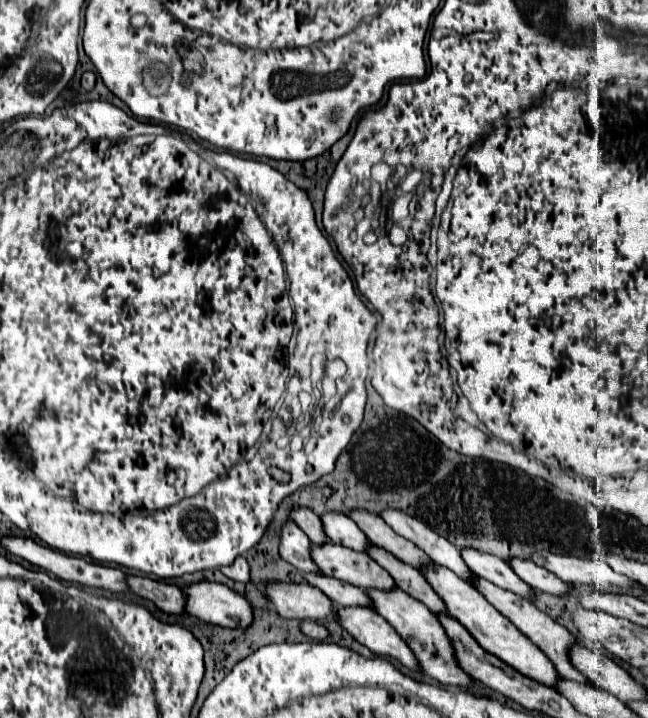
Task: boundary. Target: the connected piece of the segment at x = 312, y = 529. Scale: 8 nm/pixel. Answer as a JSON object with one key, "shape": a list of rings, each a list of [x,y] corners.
{"shape":[[[296,506],[290,510],[290,518],[298,524],[298,528],[302,528],[308,534],[312,544],[324,544],[326,542],[326,536],[322,532],[322,522],[312,510],[306,510],[306,506],[304,508]]]}

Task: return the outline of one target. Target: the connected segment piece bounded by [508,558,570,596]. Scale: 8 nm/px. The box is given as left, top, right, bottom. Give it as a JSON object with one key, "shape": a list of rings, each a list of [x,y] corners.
{"shape":[[[510,558],[508,560],[508,566],[514,570],[514,574],[518,574],[518,578],[522,578],[534,590],[550,592],[550,594],[556,594],[556,596],[562,596],[562,594],[566,594],[570,590],[570,584],[558,580],[554,574],[542,570],[540,566],[532,564],[530,560]]]}

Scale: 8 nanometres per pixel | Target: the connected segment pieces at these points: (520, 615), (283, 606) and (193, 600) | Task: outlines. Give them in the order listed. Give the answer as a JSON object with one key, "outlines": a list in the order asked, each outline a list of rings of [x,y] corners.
{"outlines":[[[[472,574],[472,582],[470,582],[470,584],[472,584],[496,610],[500,610],[500,614],[504,614],[506,618],[510,618],[510,622],[514,622],[514,626],[516,626],[522,634],[526,634],[526,638],[530,638],[530,640],[550,658],[550,662],[554,664],[554,668],[558,670],[558,674],[560,674],[562,678],[568,678],[568,680],[574,680],[574,682],[588,682],[580,672],[574,670],[574,666],[572,666],[570,660],[568,660],[568,646],[574,644],[576,640],[574,640],[574,636],[572,636],[564,626],[560,626],[560,624],[554,622],[550,616],[546,616],[544,612],[540,612],[530,600],[518,598],[518,594],[514,594],[514,592],[510,592],[510,590],[504,590],[504,588],[498,588],[498,586],[494,586],[492,582],[488,582],[488,580],[480,578],[480,576],[474,576],[474,574]]],[[[264,584],[266,598],[274,604],[274,610],[282,618],[298,618],[298,620],[324,620],[334,618],[334,604],[326,594],[318,588],[302,584]]],[[[194,582],[184,584],[182,590],[186,592],[186,614],[190,616],[226,628],[246,628],[252,622],[248,600],[224,584]]]]}

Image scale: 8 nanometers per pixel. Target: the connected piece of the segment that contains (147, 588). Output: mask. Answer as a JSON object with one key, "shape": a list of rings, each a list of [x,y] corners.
{"shape":[[[126,576],[126,584],[132,594],[152,600],[162,612],[168,612],[168,614],[184,612],[184,594],[178,586],[156,582],[146,576]]]}

